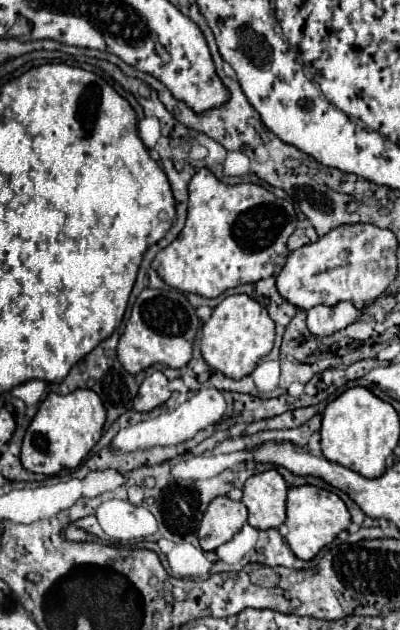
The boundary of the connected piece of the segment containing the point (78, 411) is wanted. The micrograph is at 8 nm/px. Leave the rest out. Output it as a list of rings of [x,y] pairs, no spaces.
[[[77,389],[69,395],[49,393],[23,437],[23,467],[41,475],[59,475],[63,469],[79,467],[101,439],[105,417],[107,411],[101,403],[101,397],[91,389]]]

